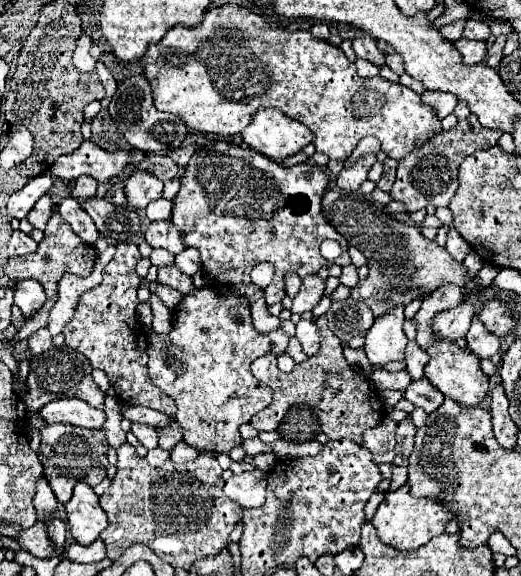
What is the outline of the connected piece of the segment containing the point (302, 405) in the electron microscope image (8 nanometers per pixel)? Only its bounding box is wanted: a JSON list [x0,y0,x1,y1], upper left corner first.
[250,316,384,444]

